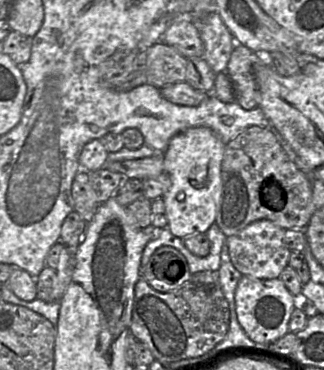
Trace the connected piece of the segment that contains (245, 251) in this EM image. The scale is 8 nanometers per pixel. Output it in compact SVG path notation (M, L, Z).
M266 219L255 221L228 237L227 246L231 262L242 276L258 279L280 278L282 271L288 266L291 255L285 242L285 229Z

